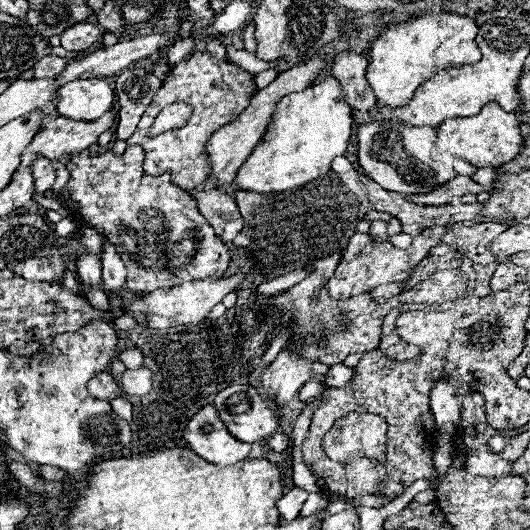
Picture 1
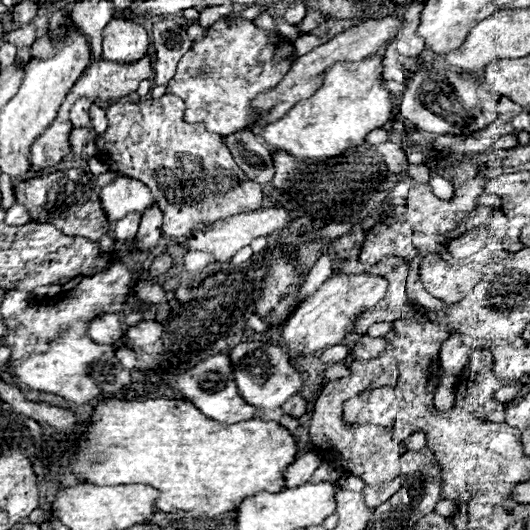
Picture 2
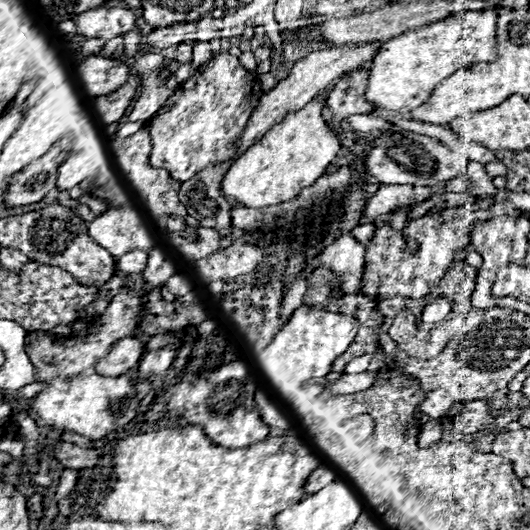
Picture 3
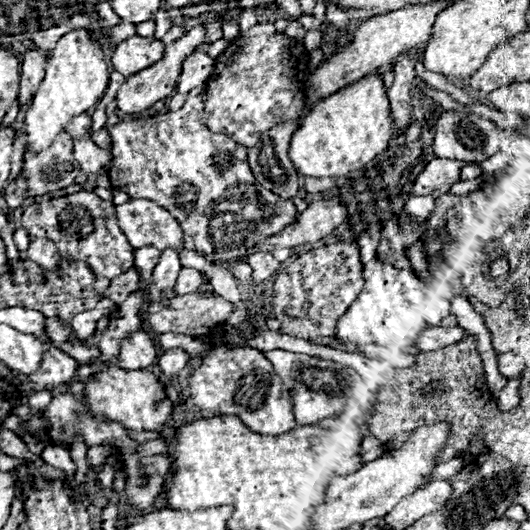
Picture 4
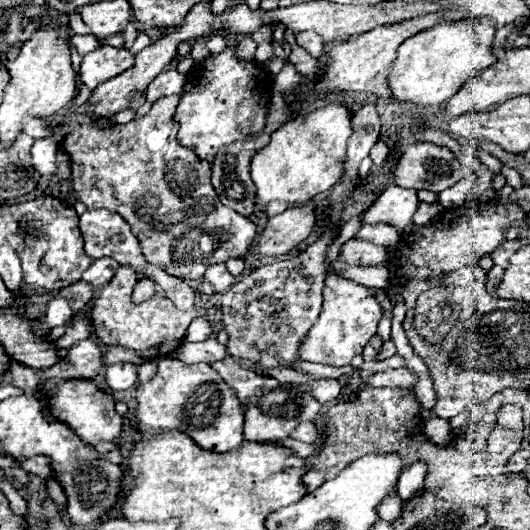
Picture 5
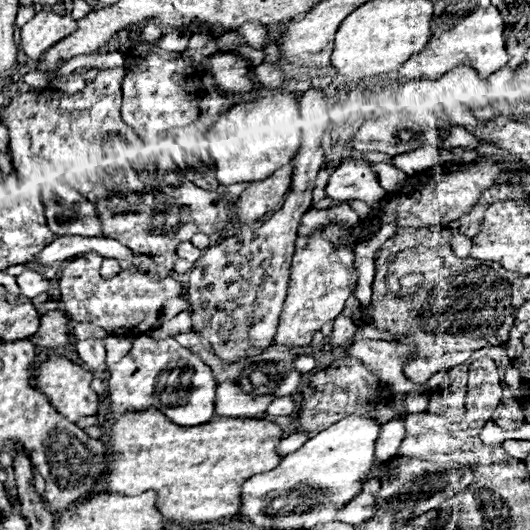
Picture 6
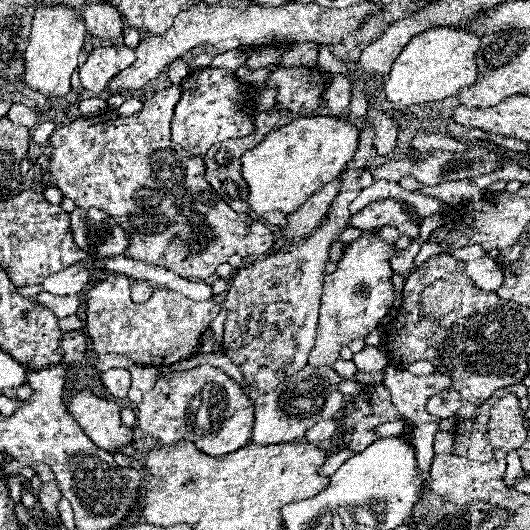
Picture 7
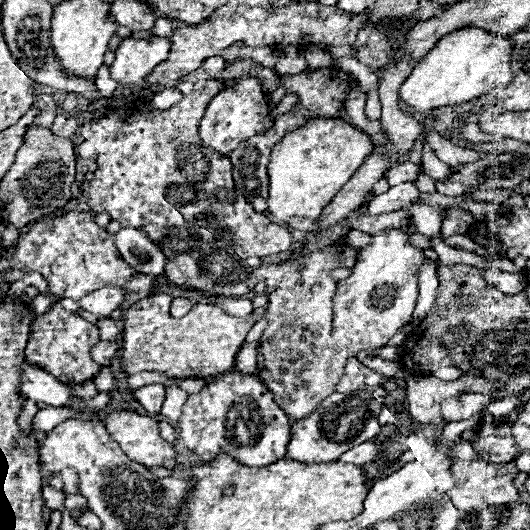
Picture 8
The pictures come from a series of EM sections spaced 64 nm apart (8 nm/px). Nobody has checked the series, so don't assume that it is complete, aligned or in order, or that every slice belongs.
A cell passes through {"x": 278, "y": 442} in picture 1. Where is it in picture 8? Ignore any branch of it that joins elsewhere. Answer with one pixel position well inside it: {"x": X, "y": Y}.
{"x": 367, "y": 453}

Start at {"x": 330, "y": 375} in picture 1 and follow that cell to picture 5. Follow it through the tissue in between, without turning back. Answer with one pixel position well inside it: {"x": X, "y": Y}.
{"x": 406, "y": 379}

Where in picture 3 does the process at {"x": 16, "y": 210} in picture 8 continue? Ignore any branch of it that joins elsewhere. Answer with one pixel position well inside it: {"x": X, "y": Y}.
{"x": 32, "y": 184}

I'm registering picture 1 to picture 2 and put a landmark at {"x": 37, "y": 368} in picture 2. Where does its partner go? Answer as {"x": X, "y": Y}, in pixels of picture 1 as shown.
{"x": 43, "y": 439}

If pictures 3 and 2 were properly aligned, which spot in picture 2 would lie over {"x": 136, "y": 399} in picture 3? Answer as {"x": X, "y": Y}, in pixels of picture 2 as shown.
{"x": 121, "y": 371}

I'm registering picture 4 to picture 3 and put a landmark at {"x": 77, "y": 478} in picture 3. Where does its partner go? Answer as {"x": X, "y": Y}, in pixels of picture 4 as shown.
{"x": 133, "y": 473}

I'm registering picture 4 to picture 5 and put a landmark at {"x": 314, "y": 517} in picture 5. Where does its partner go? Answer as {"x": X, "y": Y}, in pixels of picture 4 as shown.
{"x": 380, "y": 480}

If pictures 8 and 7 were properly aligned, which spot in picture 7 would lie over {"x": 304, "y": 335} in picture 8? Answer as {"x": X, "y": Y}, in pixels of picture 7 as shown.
{"x": 271, "y": 312}

